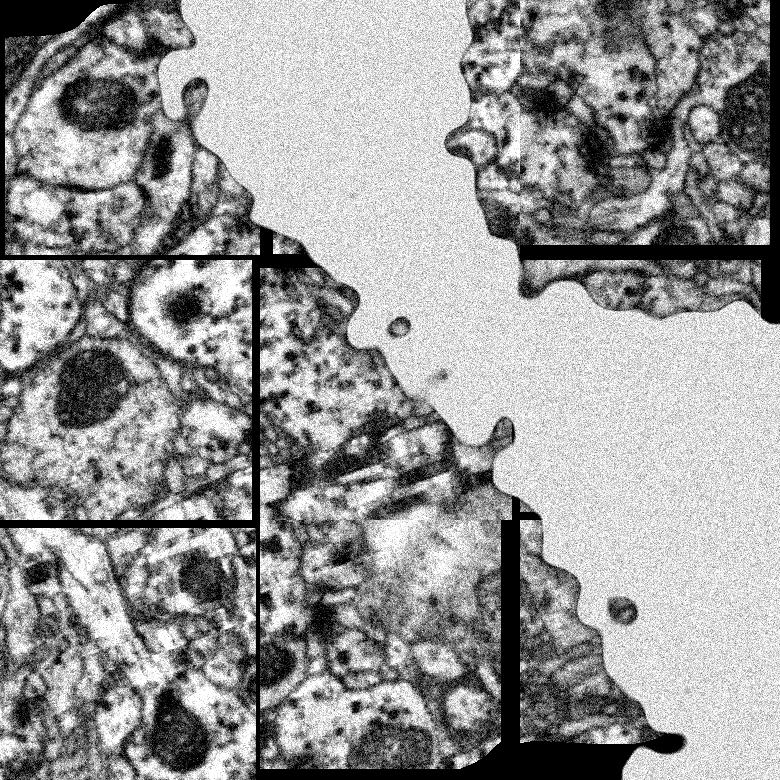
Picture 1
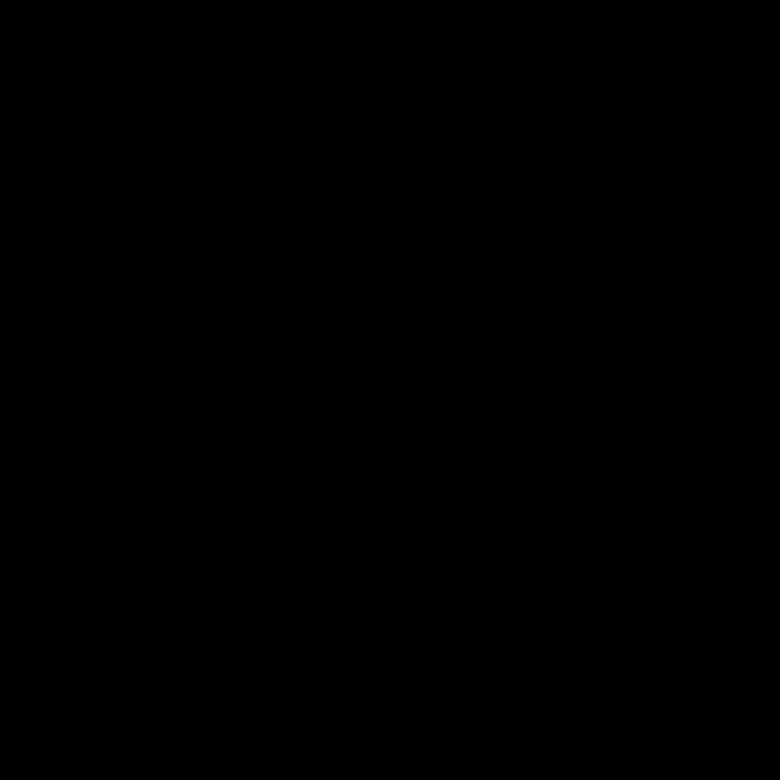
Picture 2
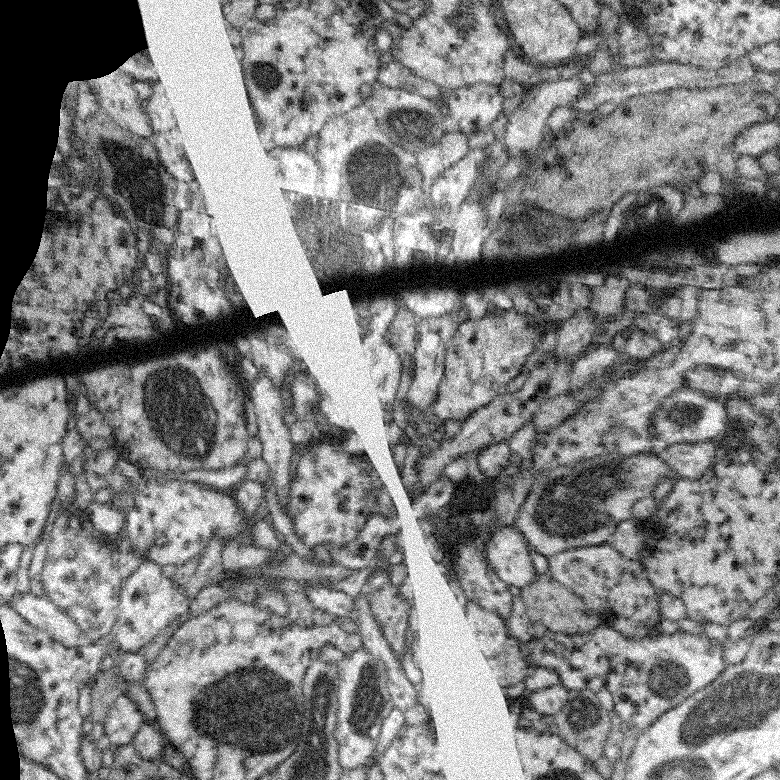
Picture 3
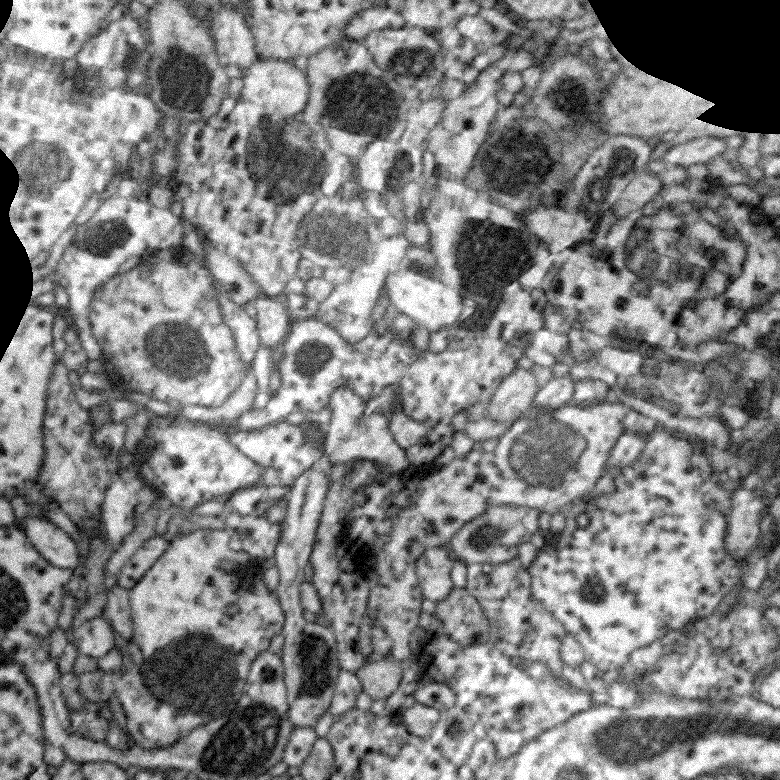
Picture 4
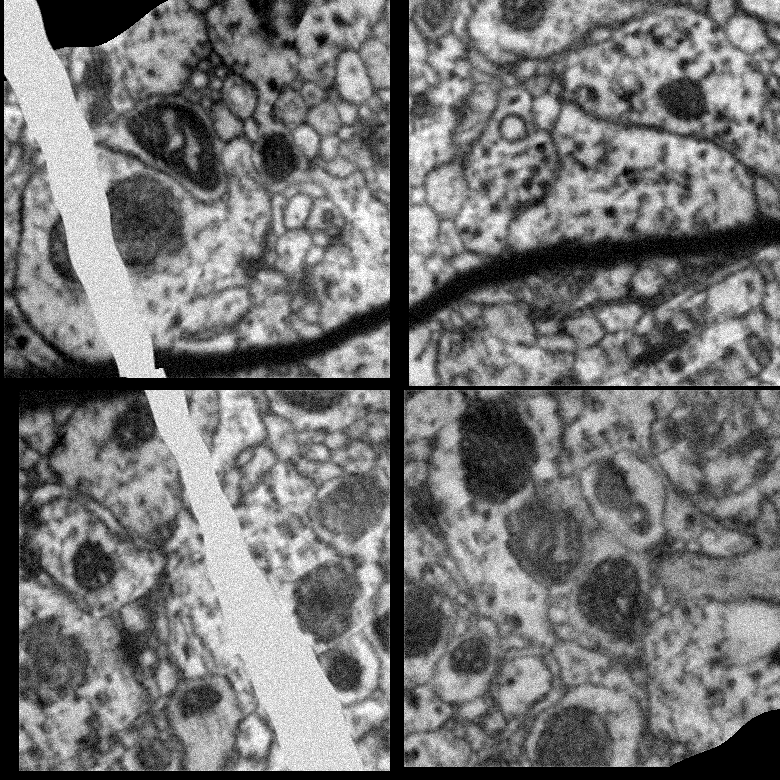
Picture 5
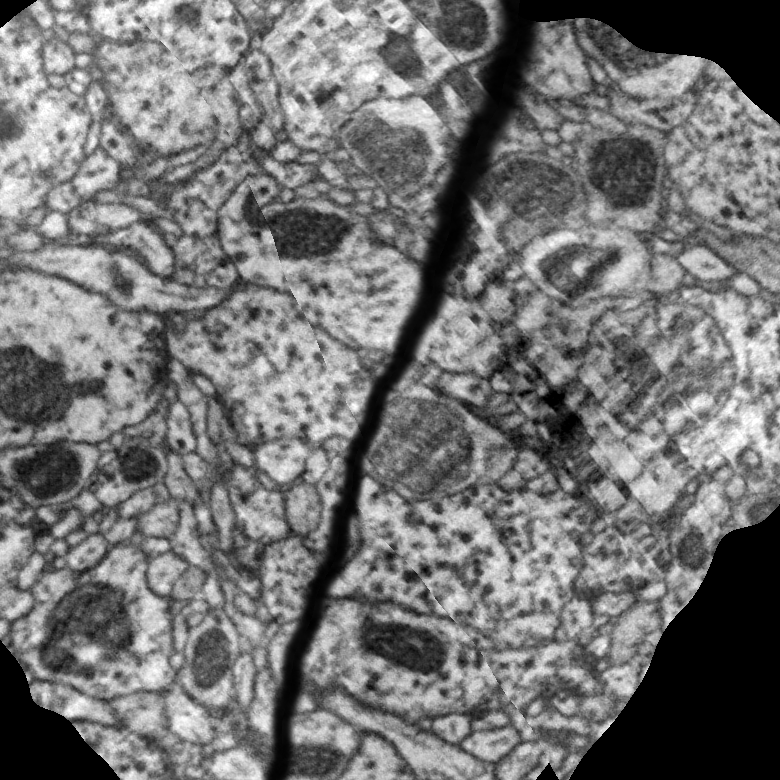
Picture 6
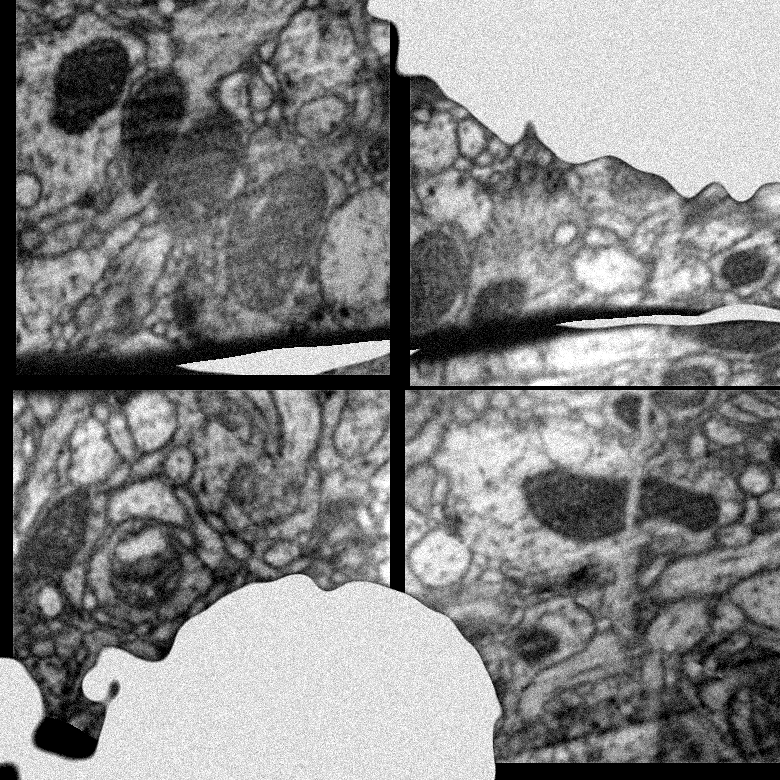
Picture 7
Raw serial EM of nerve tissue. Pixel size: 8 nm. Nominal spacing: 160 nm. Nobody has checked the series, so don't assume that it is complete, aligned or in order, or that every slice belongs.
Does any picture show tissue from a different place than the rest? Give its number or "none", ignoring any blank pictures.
7

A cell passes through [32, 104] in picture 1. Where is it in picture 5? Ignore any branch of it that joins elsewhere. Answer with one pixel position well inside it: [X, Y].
[135, 258]

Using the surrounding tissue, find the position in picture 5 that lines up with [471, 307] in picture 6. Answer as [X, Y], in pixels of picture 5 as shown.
[546, 404]

